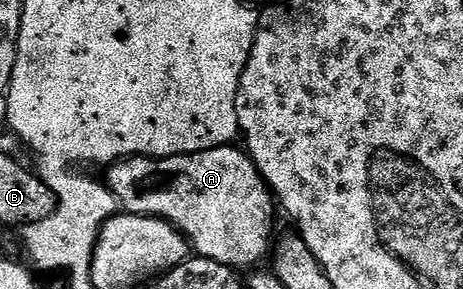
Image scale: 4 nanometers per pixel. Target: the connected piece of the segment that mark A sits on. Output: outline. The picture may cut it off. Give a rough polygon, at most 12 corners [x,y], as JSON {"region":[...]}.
{"region":[[250,153],[131,156],[104,183],[235,270],[271,255],[276,197]]}

